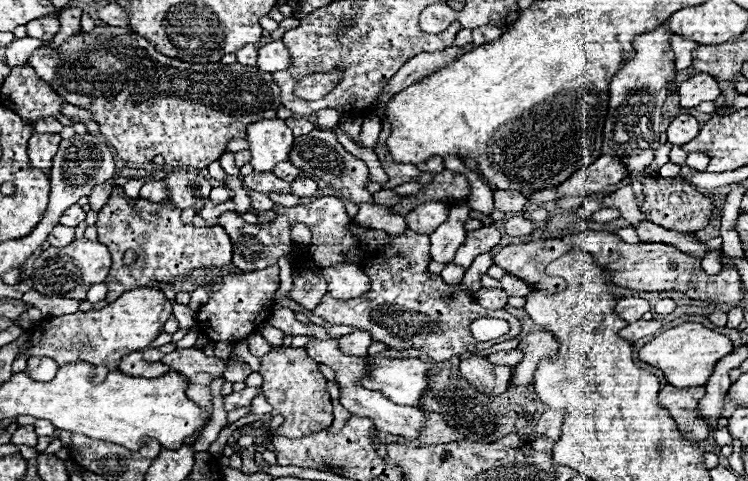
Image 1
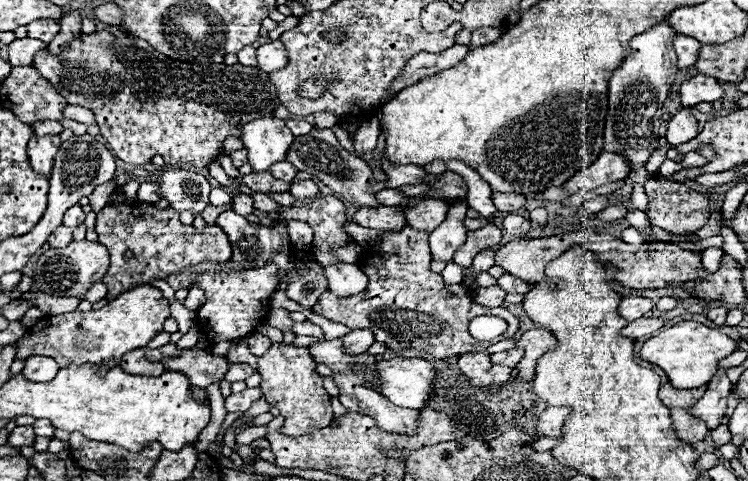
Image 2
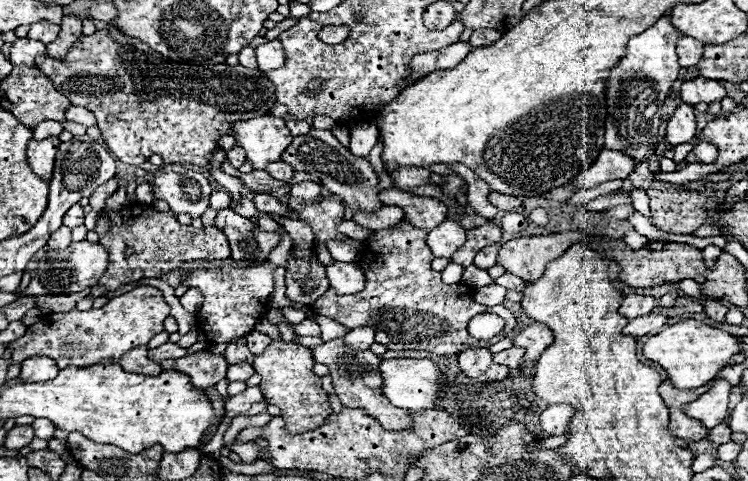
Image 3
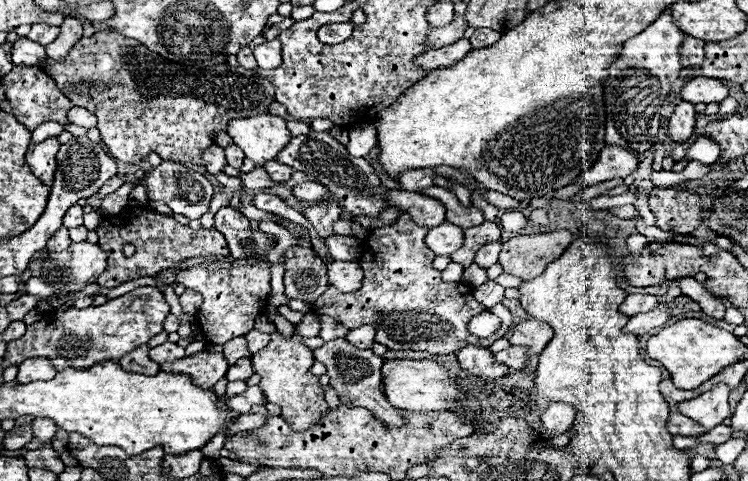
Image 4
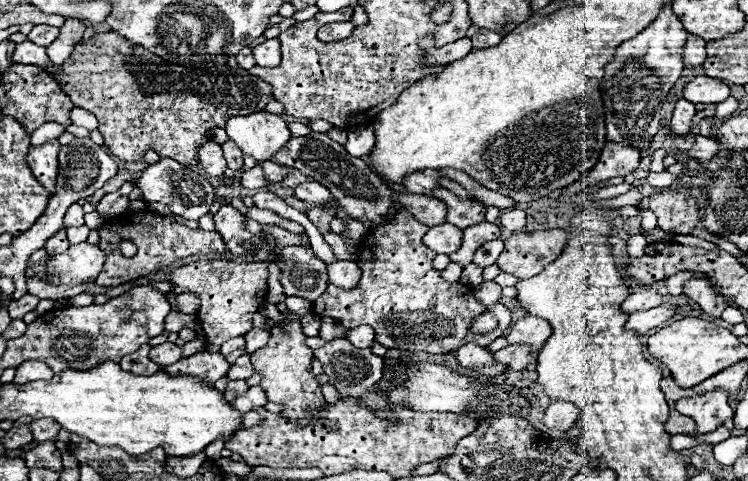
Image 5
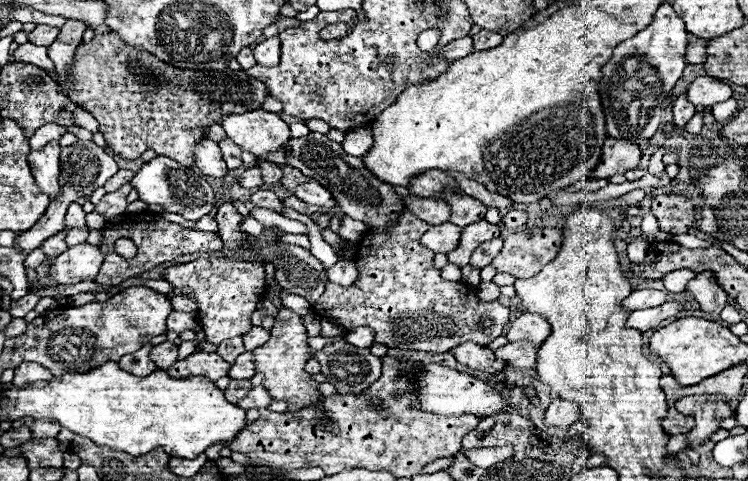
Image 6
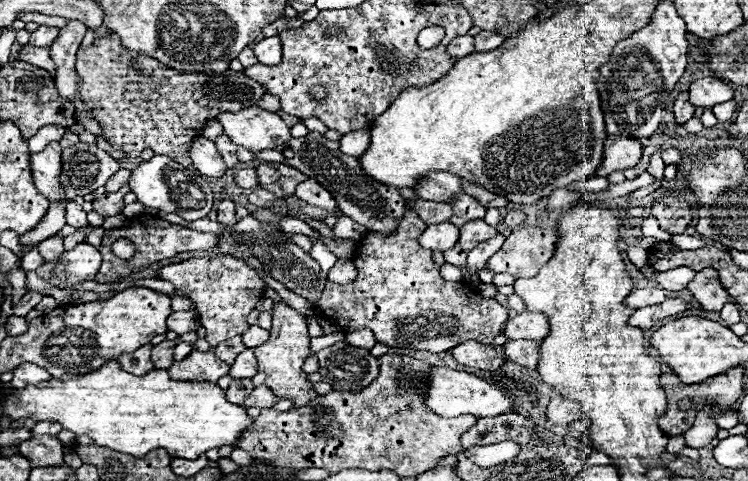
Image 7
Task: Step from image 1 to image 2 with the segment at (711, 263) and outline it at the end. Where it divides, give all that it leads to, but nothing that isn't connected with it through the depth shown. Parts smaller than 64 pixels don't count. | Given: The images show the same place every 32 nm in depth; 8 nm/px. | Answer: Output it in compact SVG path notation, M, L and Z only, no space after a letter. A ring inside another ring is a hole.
M708 248L702 254L703 267L710 273L716 272L720 267L720 260L724 254L720 248Z

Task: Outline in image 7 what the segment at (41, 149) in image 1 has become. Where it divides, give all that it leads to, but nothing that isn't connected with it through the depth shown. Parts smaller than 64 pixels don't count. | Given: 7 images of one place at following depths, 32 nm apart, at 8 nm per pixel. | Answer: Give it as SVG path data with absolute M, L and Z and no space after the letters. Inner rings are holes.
M50 142L42 152L36 152L30 156L30 166L32 166L32 176L34 184L38 190L50 200L50 202L60 202L62 200L62 186L60 186L60 144Z

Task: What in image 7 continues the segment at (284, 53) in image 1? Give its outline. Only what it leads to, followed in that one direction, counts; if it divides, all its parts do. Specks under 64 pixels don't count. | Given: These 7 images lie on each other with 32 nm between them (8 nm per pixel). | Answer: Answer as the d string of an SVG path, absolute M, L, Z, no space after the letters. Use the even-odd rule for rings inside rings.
M272 36L272 38L264 38L254 46L254 54L258 58L260 64L278 64L282 58L282 50L280 50L280 38Z

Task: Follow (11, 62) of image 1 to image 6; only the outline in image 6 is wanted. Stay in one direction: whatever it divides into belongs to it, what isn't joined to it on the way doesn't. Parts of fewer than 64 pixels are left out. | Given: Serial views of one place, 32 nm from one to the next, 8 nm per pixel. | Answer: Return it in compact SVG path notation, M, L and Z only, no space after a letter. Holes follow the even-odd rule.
M32 42L20 44L18 50L14 52L14 60L16 62L24 62L24 64L34 64L40 66L44 70L52 70L54 64L48 58L48 50L44 46L34 46Z

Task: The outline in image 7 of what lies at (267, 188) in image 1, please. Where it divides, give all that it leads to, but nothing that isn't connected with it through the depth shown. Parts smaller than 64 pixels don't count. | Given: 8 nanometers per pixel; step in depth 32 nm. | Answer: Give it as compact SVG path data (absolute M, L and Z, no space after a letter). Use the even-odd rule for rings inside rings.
M252 166L240 170L240 172L234 176L234 180L236 180L236 184L242 186L242 188L260 186L260 182L258 182L258 172L256 172L256 168L252 168Z

